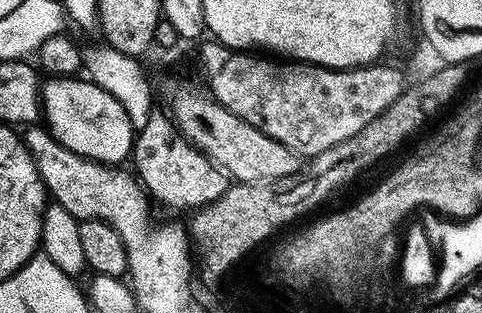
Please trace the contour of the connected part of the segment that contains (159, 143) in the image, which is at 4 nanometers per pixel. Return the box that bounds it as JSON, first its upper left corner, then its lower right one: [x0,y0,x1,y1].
[130,111,230,211]

